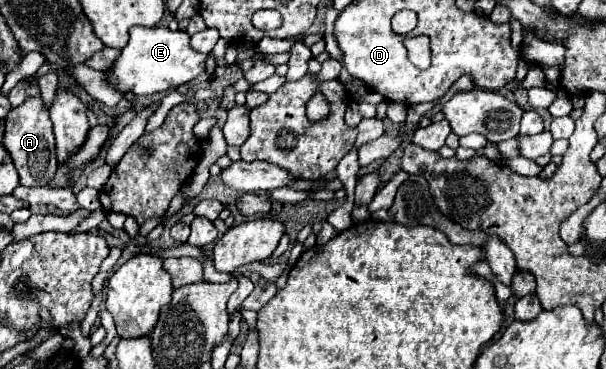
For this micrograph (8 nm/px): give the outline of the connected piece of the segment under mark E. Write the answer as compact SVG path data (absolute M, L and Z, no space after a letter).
M133 26L129 30L127 46L113 62L113 68L109 68L105 74L107 74L107 82L121 94L135 92L137 96L147 96L155 92L175 90L177 86L195 80L205 70L203 60L205 60L203 54L195 52L189 46L189 34L183 30L173 32L163 26L155 26L155 28Z

